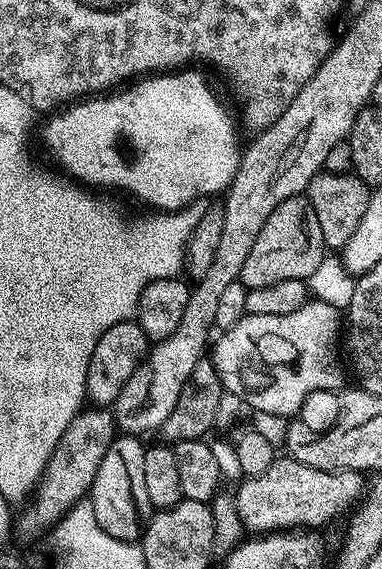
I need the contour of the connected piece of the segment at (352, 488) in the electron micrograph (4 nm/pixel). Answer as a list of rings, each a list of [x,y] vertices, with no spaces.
[[[280,455],[262,475],[244,477],[235,486],[234,496],[245,530],[252,535],[267,535],[294,531],[299,527],[328,525],[338,520],[343,513],[343,517],[351,514],[365,492],[365,474],[354,469],[322,471],[306,463],[298,463],[291,455]]]

